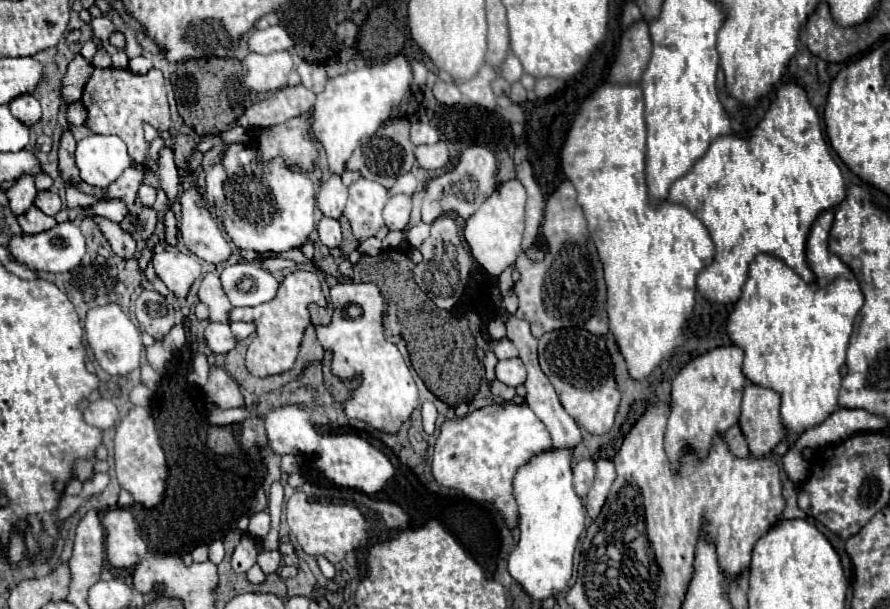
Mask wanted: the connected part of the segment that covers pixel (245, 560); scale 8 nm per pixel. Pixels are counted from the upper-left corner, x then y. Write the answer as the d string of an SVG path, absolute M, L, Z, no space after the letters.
M243 534L241 542L237 544L233 556L231 556L231 566L235 572L247 572L257 560L257 548L255 540L249 534Z

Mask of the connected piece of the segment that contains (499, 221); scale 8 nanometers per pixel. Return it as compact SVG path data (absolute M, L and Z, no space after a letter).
M507 180L483 202L483 206L467 218L463 226L463 238L469 244L473 258L491 274L499 276L509 264L513 264L521 252L521 238L525 228L525 202L527 194L519 180Z

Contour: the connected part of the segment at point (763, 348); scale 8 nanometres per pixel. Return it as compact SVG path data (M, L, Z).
M825 210L815 220L811 234L807 238L807 264L815 272L817 282L803 282L787 264L781 260L761 254L755 258L749 270L749 280L743 286L743 294L735 304L729 322L727 334L735 346L745 352L743 374L751 384L771 388L781 396L781 422L783 428L795 434L801 434L813 426L819 426L825 418L837 410L837 394L841 386L841 366L845 362L845 352L849 346L849 336L853 332L853 320L863 306L863 292L855 284L851 270L827 248L829 230L833 224L833 210Z

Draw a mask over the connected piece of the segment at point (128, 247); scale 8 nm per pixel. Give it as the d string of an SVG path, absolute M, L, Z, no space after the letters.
M95 216L93 220L97 222L97 226L99 226L99 230L103 232L103 236L107 236L113 252L115 252L119 258L123 258L123 260L131 260L133 254L135 254L135 248L137 248L133 236L129 236L127 232L123 232L123 230L117 226L117 222L111 222L111 220L99 218L99 216Z

